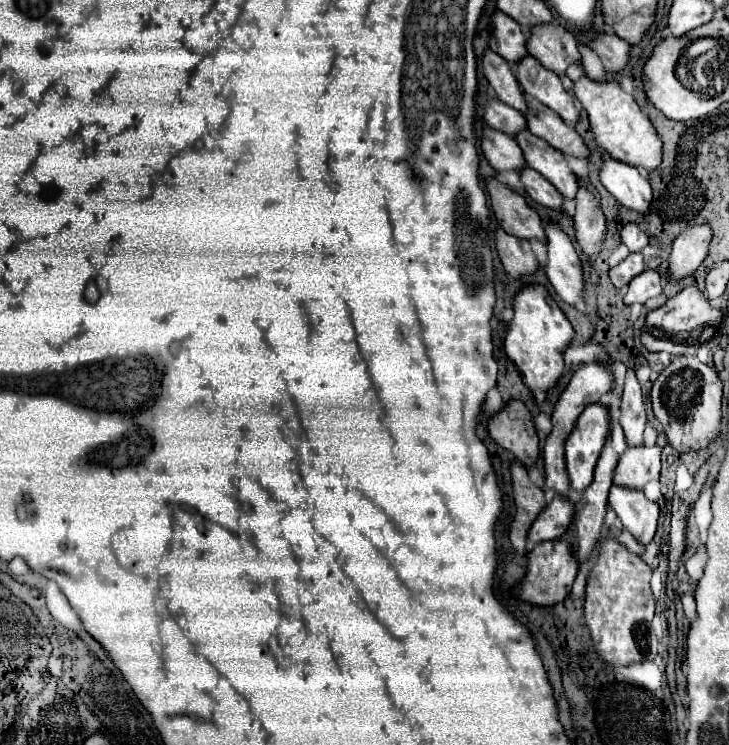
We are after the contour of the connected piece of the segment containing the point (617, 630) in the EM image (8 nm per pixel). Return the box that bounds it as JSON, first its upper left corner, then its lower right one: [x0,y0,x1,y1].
[585,541,659,667]

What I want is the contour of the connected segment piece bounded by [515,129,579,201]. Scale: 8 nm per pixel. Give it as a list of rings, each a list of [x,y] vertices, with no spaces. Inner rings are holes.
[[[527,129],[515,135],[519,147],[523,149],[523,155],[527,159],[527,165],[535,171],[539,171],[549,183],[553,183],[563,197],[575,201],[575,195],[579,191],[579,179],[567,165],[561,151],[549,147],[543,139],[531,135]]]

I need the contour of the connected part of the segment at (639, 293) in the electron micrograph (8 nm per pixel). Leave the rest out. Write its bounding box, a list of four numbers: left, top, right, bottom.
[623,269,661,305]

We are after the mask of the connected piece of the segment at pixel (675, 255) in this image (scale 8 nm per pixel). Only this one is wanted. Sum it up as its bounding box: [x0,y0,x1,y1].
[669,225,713,279]

